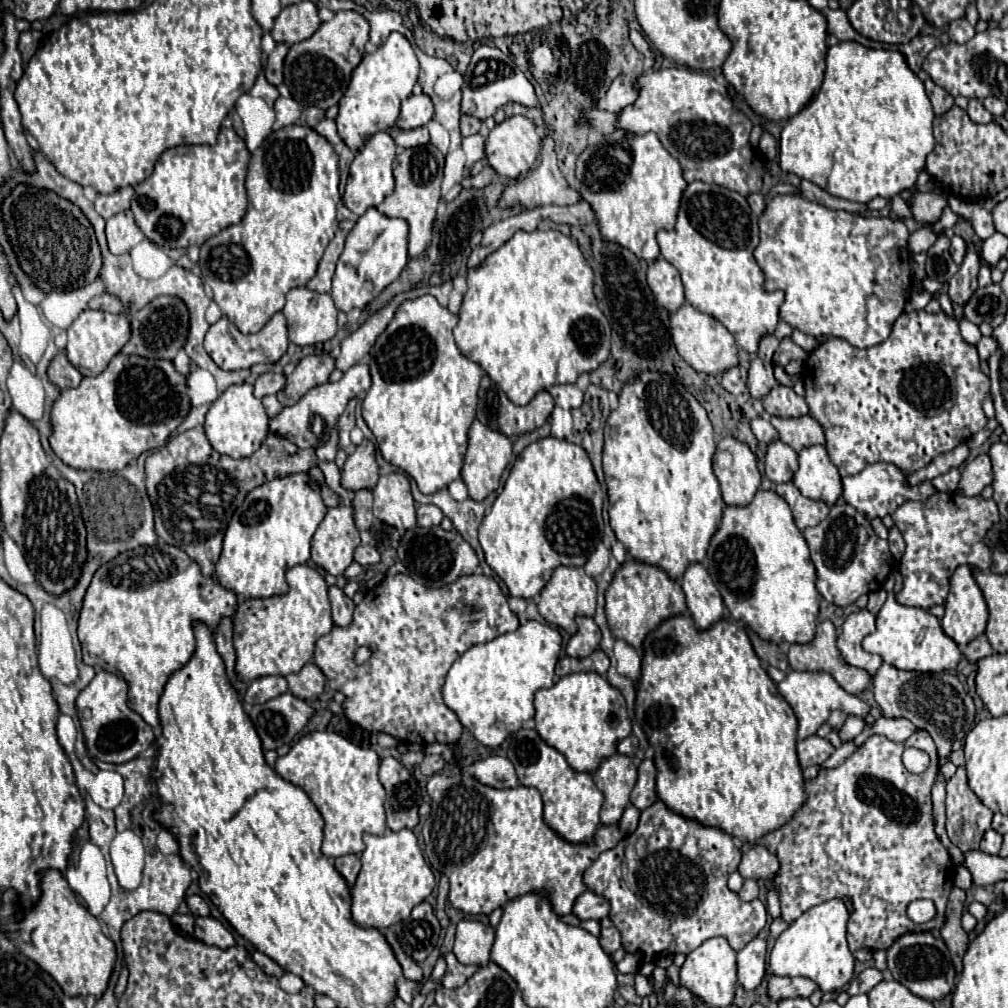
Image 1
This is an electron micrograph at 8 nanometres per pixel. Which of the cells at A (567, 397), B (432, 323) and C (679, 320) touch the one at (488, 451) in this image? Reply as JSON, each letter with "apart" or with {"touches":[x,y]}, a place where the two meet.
{"A":"apart","B":{"touches":[466,448]},"C":"apart"}

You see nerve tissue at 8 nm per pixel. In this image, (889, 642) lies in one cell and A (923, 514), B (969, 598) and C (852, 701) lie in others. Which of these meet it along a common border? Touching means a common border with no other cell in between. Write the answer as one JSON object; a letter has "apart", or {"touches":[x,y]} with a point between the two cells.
{"A":{"touches":[907,605]},"B":{"touches":[948,635]},"C":"apart"}

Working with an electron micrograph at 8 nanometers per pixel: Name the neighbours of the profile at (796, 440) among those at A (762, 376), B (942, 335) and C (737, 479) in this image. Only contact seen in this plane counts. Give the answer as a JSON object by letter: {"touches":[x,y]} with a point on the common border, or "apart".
{"A":"apart","B":{"touches":[820,425]},"C":"apart"}

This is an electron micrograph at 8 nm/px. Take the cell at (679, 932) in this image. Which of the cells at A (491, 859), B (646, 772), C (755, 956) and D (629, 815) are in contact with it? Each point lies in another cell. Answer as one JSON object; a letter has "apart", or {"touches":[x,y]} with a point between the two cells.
{"A":{"touches":[595,859]},"B":{"touches":[648,806]},"C":{"touches":[747,943]},"D":{"touches":[637,825]}}

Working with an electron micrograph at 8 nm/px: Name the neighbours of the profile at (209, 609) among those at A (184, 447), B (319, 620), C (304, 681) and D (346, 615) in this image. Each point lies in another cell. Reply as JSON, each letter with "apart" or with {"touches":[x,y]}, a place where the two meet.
{"A":{"touches":[188,557]},"B":{"touches":[236,609]},"C":"apart","D":"apart"}

